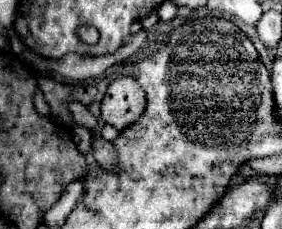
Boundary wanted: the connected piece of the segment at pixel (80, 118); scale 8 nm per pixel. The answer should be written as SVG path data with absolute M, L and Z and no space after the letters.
M74 101L74 103L70 103L70 111L72 111L74 121L78 125L84 125L86 129L96 129L98 127L98 119L84 105L80 105L80 103Z

